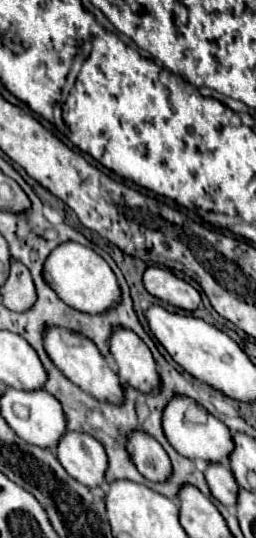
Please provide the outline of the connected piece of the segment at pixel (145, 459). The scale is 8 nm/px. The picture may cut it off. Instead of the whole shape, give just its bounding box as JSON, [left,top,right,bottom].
[127,433,171,483]

